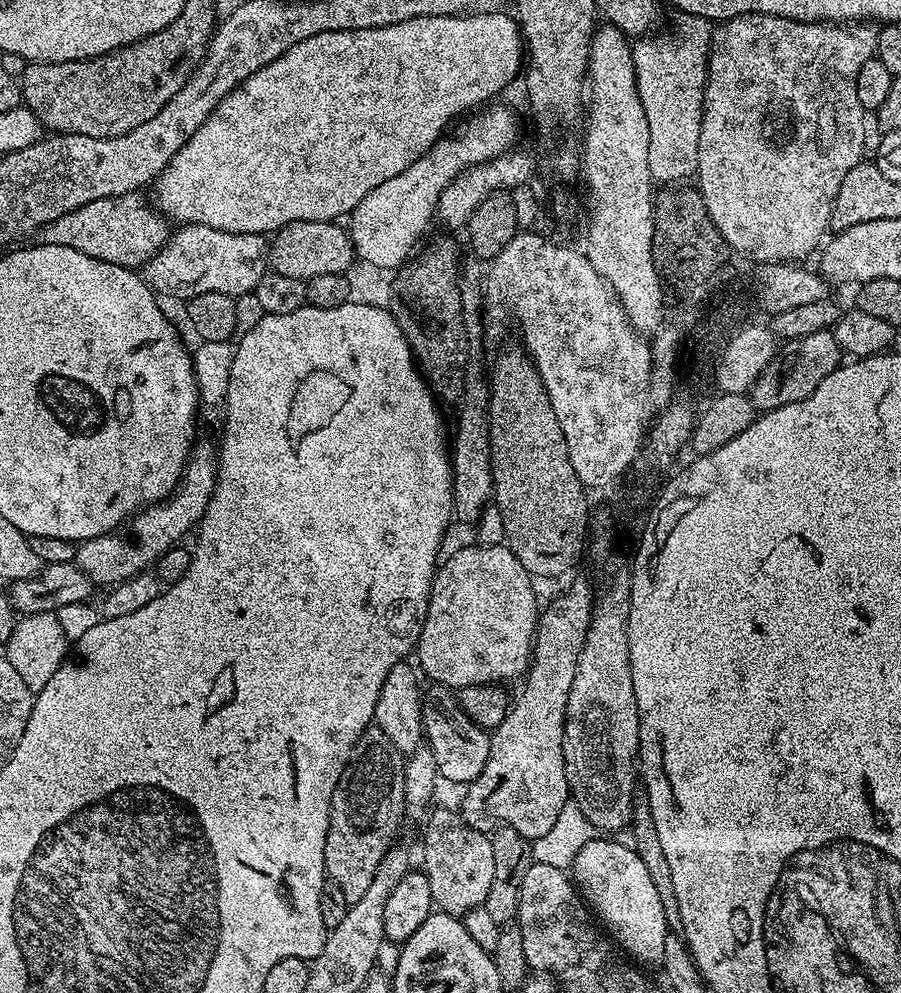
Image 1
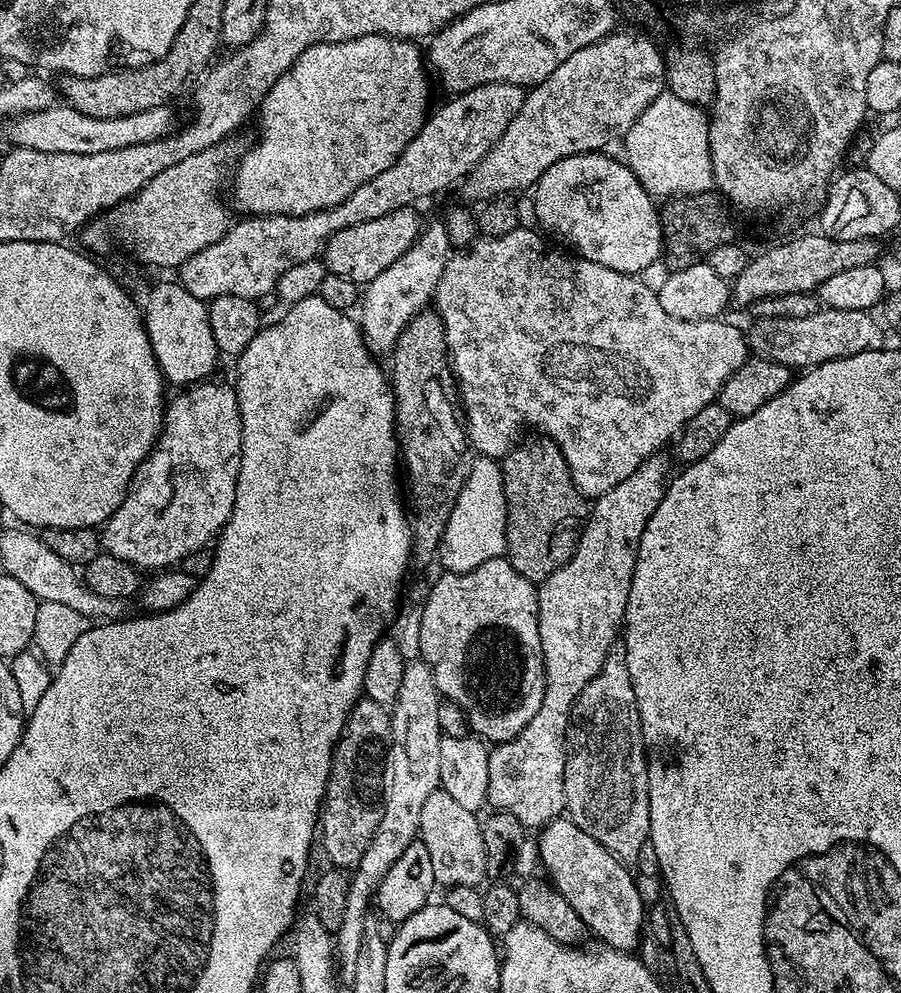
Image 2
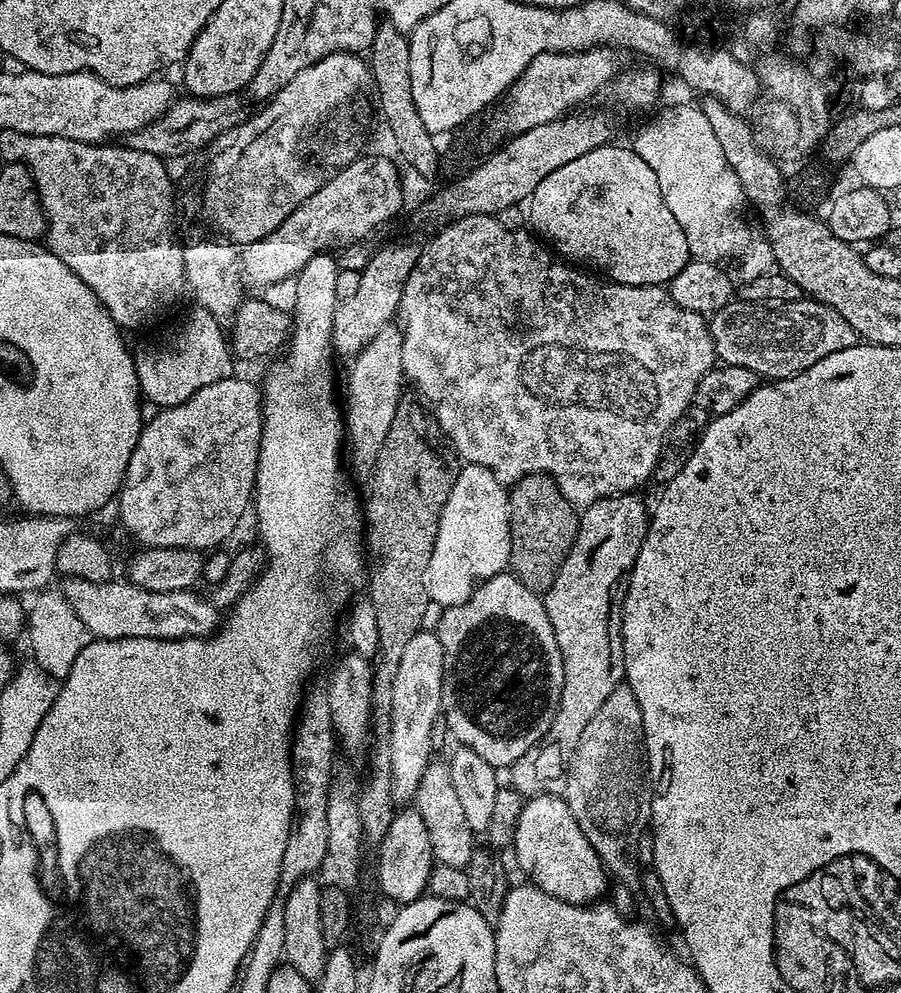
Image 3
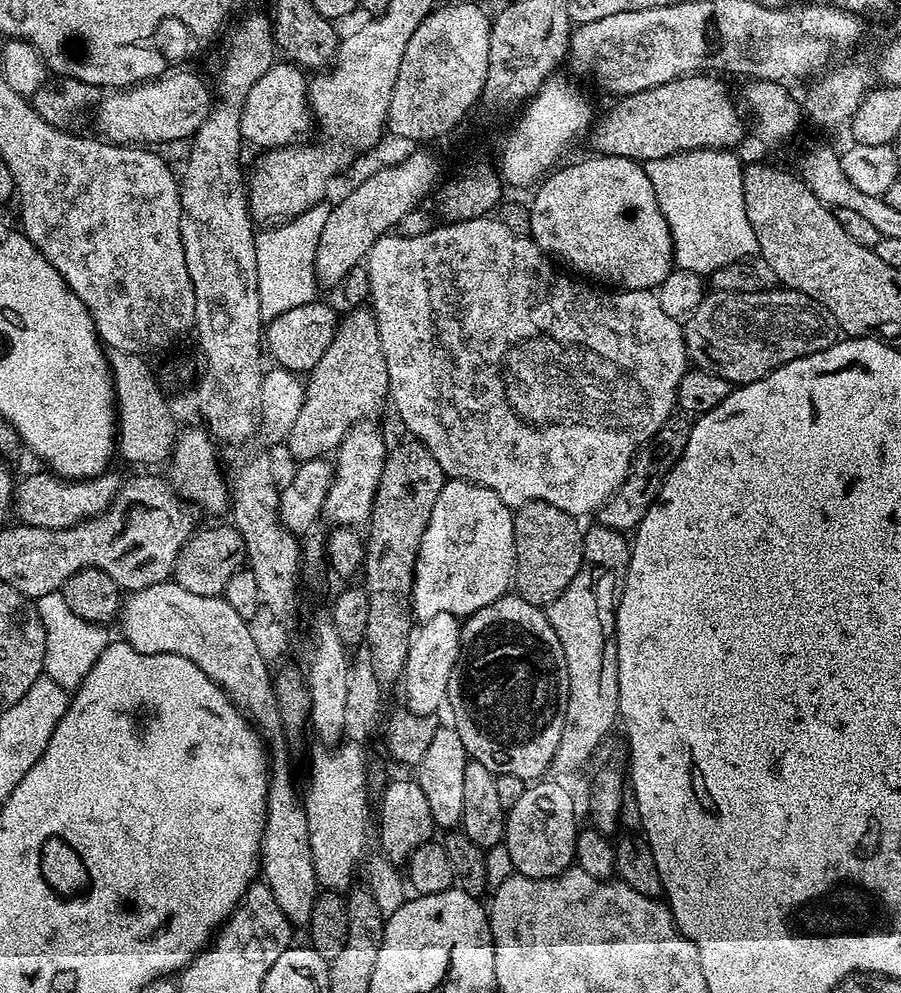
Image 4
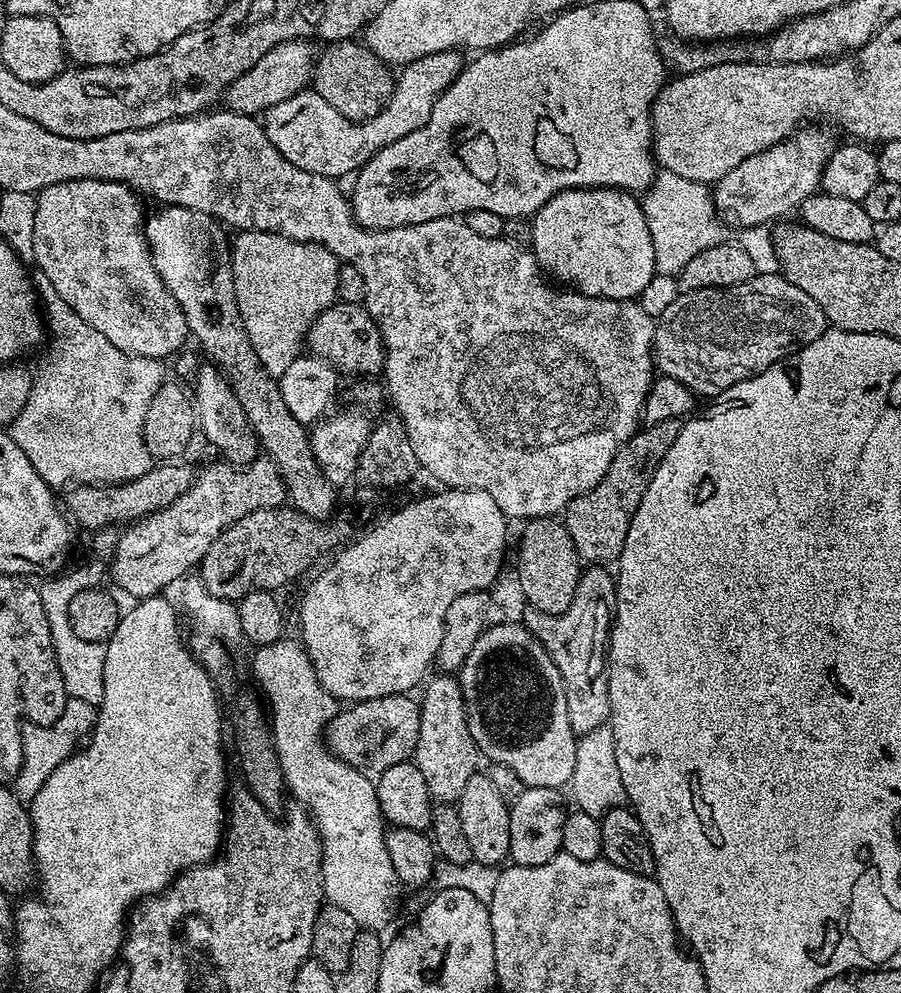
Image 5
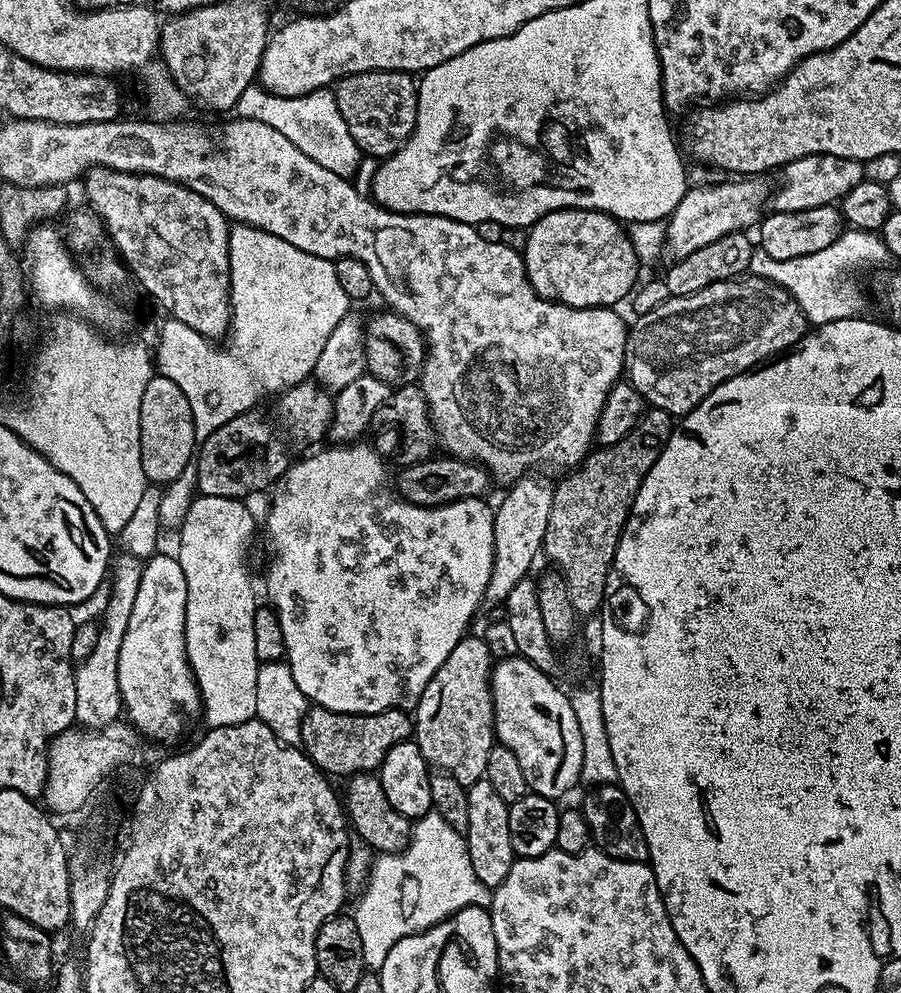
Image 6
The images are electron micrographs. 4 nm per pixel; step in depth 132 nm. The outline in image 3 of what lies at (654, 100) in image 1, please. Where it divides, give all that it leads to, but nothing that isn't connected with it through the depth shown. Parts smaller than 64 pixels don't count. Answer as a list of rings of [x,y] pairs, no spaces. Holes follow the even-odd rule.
[[[680,104],[677,108],[668,108],[661,114],[657,120],[652,120],[640,133],[636,136],[636,141],[631,141],[630,147],[638,154],[638,158],[642,158],[642,162],[646,162],[646,166],[650,166],[650,170],[654,170],[655,176],[658,177],[658,187],[662,190],[662,198],[666,198],[666,206],[670,206],[670,210],[674,213],[674,218],[678,222],[678,226],[682,226],[682,234],[686,234],[686,246],[688,254],[692,260],[708,260],[713,262],[725,262],[731,256],[740,256],[748,248],[748,224],[744,221],[744,208],[746,209],[746,201],[744,191],[742,190],[742,182],[738,182],[738,174],[734,174],[734,170],[730,166],[730,162],[726,162],[726,154],[722,154],[722,145],[718,142],[718,138],[714,135],[714,130],[710,130],[710,122],[706,118],[704,111],[698,106],[692,108],[688,104]]]

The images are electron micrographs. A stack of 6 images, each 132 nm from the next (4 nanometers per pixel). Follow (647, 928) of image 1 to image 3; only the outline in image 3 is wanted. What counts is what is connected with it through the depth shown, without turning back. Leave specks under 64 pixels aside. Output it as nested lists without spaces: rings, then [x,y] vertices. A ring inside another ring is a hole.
[[[563,795],[533,796],[525,803],[512,847],[532,887],[541,888],[562,902],[595,904],[609,891],[608,869],[598,858],[594,846],[590,846],[586,834],[582,834]]]

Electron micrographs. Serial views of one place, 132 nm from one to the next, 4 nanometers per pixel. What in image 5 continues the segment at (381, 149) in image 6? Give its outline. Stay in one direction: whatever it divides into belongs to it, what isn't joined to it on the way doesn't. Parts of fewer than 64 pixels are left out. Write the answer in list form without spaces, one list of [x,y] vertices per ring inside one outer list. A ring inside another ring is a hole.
[[[355,39],[338,40],[321,47],[324,49],[321,52],[319,49],[315,57],[310,84],[330,106],[334,106],[334,110],[338,110],[338,114],[351,120],[369,120],[382,111],[392,97],[394,72],[370,49],[356,43]]]

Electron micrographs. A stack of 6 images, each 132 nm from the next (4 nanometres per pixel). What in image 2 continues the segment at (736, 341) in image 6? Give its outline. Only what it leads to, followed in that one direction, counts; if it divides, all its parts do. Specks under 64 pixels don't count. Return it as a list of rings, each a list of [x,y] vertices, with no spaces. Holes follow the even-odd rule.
[[[820,306],[805,316],[757,319],[756,325],[746,332],[748,347],[757,357],[773,360],[793,370],[807,370],[813,364],[830,362],[885,347],[885,329],[881,321],[877,317],[876,321],[872,315],[871,311],[834,310]]]

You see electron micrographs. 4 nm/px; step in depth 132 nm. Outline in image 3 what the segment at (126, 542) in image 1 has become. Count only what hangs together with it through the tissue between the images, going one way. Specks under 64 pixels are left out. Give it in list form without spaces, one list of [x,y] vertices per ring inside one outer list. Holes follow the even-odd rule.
[[[233,374],[222,381],[213,382],[210,386],[202,387],[197,393],[180,405],[170,405],[168,408],[160,408],[157,416],[152,421],[145,423],[140,430],[138,446],[134,446],[134,454],[130,454],[130,466],[124,475],[124,484],[118,493],[118,505],[120,504],[120,520],[124,528],[137,540],[137,545],[145,548],[195,548],[197,550],[216,550],[221,547],[223,540],[232,536],[232,531],[240,524],[244,511],[249,511],[254,500],[256,490],[256,471],[258,470],[258,450],[262,438],[262,392],[248,380],[239,380],[239,375]]]

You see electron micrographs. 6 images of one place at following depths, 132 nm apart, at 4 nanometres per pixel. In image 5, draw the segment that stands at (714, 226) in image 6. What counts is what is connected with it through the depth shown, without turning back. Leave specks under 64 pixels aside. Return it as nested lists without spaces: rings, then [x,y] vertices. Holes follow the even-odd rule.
[[[820,126],[797,128],[767,152],[754,154],[754,158],[746,158],[746,162],[738,162],[730,174],[717,180],[714,199],[719,215],[743,230],[768,226],[787,217],[784,216],[787,212],[795,213],[801,202],[820,188],[824,168],[834,151],[831,134],[816,127]]]

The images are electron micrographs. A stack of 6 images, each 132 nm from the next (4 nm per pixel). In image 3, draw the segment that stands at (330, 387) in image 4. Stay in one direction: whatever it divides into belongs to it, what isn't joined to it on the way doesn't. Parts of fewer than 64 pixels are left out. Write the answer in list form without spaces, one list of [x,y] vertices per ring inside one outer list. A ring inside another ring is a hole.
[[[410,240],[388,244],[373,251],[370,262],[360,272],[361,285],[357,292],[353,297],[337,303],[331,326],[332,348],[337,357],[353,359],[397,315],[405,283],[424,250],[422,240]]]

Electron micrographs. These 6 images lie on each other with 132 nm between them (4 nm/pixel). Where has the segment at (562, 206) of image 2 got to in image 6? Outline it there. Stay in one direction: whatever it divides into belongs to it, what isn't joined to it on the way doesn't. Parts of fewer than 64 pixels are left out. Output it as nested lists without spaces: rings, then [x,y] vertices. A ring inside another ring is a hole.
[[[585,208],[554,210],[527,231],[528,241],[522,253],[526,274],[530,286],[534,286],[534,290],[542,298],[571,308],[611,308],[619,305],[619,300],[627,301],[637,287],[636,275],[642,271],[642,265],[634,254],[632,238],[622,227],[621,221],[615,220],[607,212]]]

